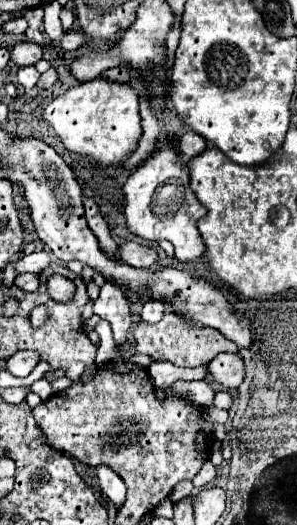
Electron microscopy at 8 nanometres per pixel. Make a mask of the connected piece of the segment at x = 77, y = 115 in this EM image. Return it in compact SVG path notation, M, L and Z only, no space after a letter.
M104 77L76 85L56 97L44 111L44 119L62 139L66 149L90 155L100 163L120 165L138 145L142 135L138 115L138 91L128 83L108 81Z

